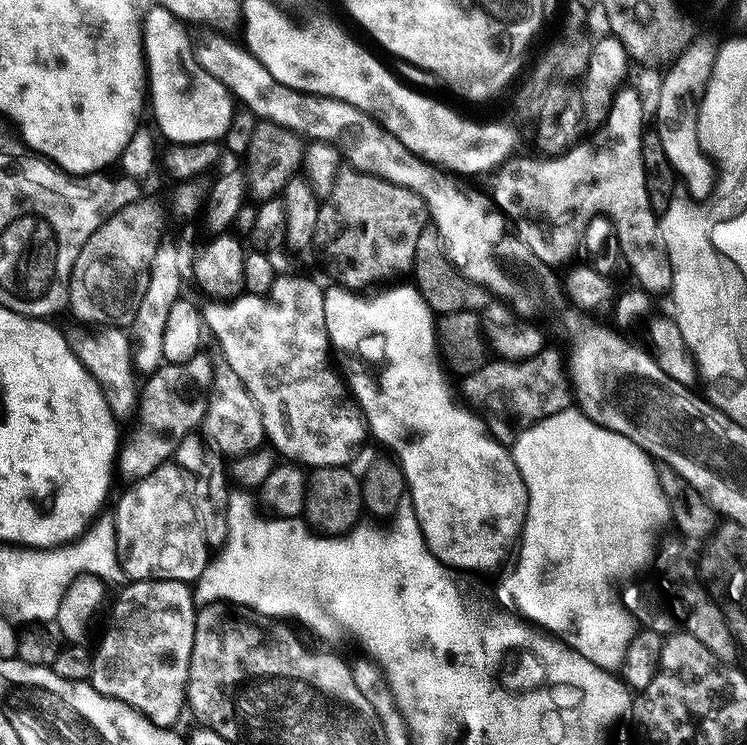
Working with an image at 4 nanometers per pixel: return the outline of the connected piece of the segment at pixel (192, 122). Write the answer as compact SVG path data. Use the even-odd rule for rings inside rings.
M158 2L153 3L153 8L142 16L142 57L146 65L146 92L152 95L152 116L160 127L160 132L165 136L165 141L185 144L186 142L206 142L207 140L223 141L229 135L232 116L237 105L234 97L223 82L211 77L202 70L199 63L191 55L184 56L184 43L188 34L184 30L185 23L170 10L166 10Z

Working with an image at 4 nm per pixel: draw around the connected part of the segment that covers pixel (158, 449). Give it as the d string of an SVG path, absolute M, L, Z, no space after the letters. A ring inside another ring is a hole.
M199 350L193 353L188 360L183 360L177 364L161 363L160 367L145 379L148 380L145 384L143 381L138 398L140 425L137 426L136 433L125 444L123 441L118 452L118 469L120 468L122 475L129 476L127 478L129 481L141 480L143 476L148 476L154 470L158 470L158 466L162 466L172 457L175 457L176 446L182 442L182 438L195 433L203 425L204 416L208 413L208 402L210 393L213 391L217 369L217 365L212 364L211 358L205 352Z

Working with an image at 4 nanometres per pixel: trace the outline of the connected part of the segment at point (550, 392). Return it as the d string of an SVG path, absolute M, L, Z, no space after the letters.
M546 346L538 354L525 360L489 359L476 372L467 377L468 388L472 396L481 404L489 431L501 444L511 446L532 424L550 414L573 407L574 388L568 385L568 376L564 373L565 361L560 361L560 352L552 346Z

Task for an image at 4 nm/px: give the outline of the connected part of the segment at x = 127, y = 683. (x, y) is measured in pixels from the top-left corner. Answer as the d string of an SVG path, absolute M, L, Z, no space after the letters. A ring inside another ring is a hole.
M174 579L163 580L159 584L151 581L131 581L126 586L120 594L121 600L112 608L107 631L97 648L94 648L88 683L98 693L130 705L141 715L154 714L159 728L170 728L174 726L172 724L180 712L183 713L186 704L186 681L189 676L198 611L193 591L185 581Z

